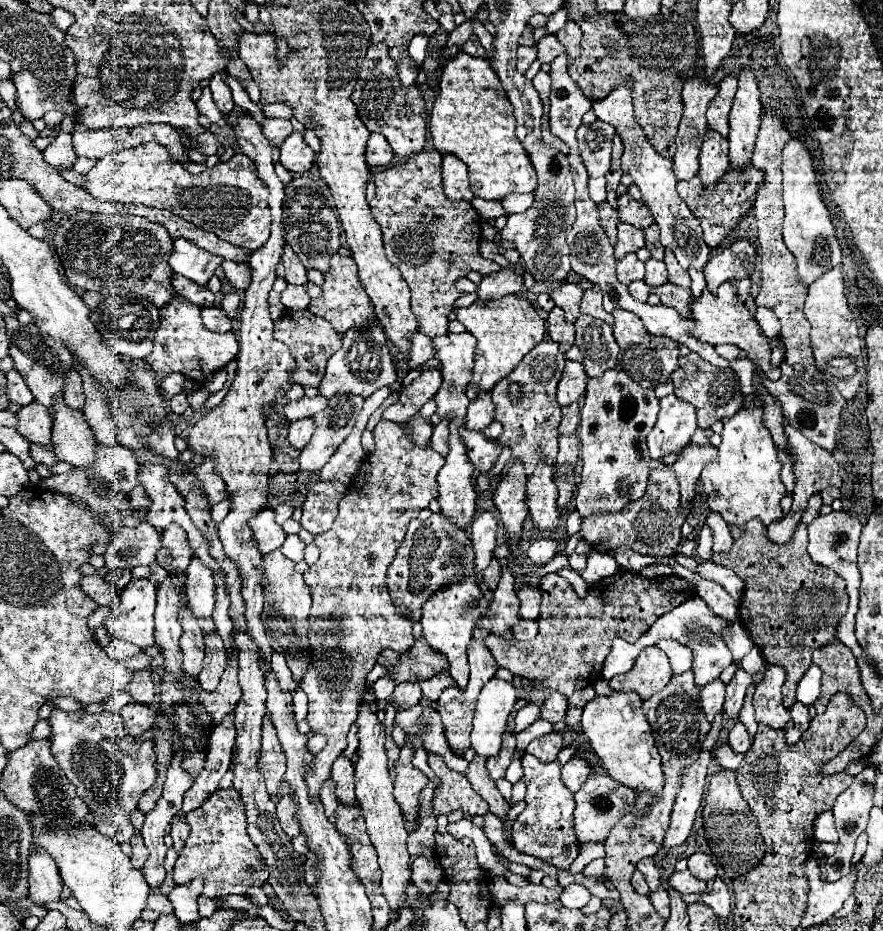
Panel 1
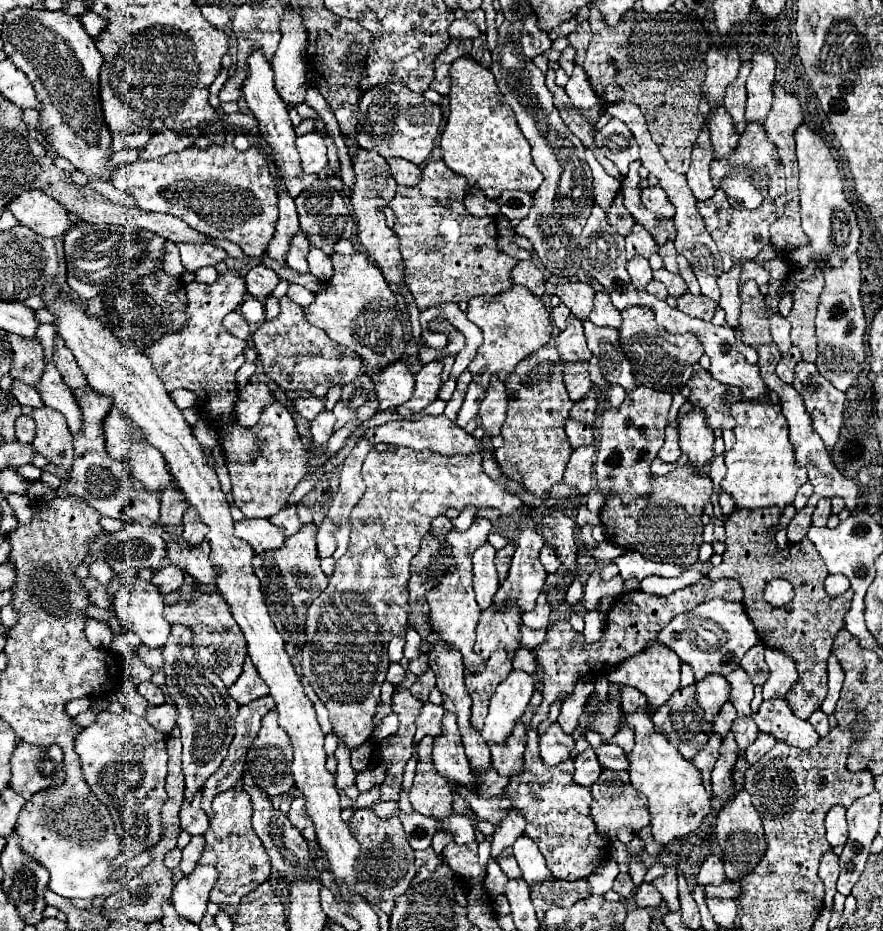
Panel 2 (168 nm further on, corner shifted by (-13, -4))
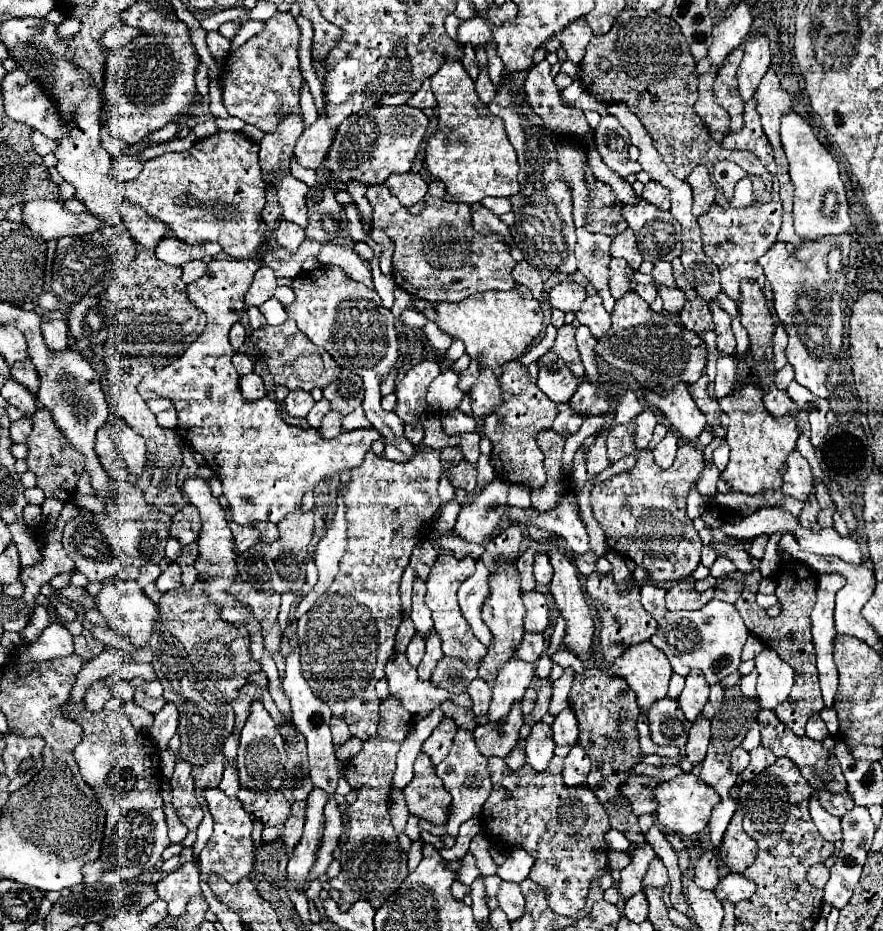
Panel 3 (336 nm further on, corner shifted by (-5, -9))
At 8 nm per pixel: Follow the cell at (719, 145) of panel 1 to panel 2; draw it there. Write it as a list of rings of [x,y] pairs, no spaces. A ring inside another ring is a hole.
[[[723,104],[719,106],[719,110],[715,114],[709,116],[707,128],[711,134],[711,144],[713,144],[713,152],[715,152],[717,160],[727,158],[739,142],[739,134],[733,130],[731,124],[733,124],[733,120],[731,120],[731,116],[727,116]]]

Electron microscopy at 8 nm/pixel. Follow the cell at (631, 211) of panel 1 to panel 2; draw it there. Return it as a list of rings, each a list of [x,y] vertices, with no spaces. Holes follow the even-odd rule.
[[[649,186],[649,188],[645,188],[643,194],[641,194],[641,202],[655,216],[673,218],[673,214],[675,214],[675,208],[667,200],[667,194],[665,194],[665,190],[661,186]]]

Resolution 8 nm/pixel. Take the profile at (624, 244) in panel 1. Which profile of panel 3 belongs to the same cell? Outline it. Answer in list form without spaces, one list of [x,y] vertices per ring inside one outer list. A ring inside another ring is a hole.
[[[625,229],[621,235],[617,235],[613,239],[611,257],[621,257],[627,261],[627,265],[631,265],[631,269],[639,269],[643,259],[641,259],[641,253],[637,249],[635,233],[631,233],[631,229]]]

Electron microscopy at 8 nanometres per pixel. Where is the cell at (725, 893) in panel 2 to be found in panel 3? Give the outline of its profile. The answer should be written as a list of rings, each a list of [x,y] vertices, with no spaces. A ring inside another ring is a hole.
[[[729,873],[727,877],[723,877],[715,889],[717,893],[717,899],[723,901],[723,899],[729,899],[731,903],[739,903],[743,899],[749,899],[753,893],[755,893],[757,885],[749,879],[745,879],[743,875],[737,875],[737,873]]]

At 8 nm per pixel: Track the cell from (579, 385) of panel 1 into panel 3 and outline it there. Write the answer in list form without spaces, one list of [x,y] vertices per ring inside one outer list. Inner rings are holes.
[[[547,351],[541,359],[537,359],[537,363],[539,363],[539,379],[537,379],[539,389],[551,401],[567,403],[577,389],[577,377],[569,373],[565,361],[557,353]]]

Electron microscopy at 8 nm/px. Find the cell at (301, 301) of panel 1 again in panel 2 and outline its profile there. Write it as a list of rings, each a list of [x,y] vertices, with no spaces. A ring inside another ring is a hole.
[[[291,284],[289,290],[287,290],[287,296],[289,296],[295,304],[299,304],[299,306],[303,306],[303,308],[305,308],[307,304],[311,304],[311,300],[315,300],[315,294],[309,292],[307,288],[299,286],[299,284]]]

